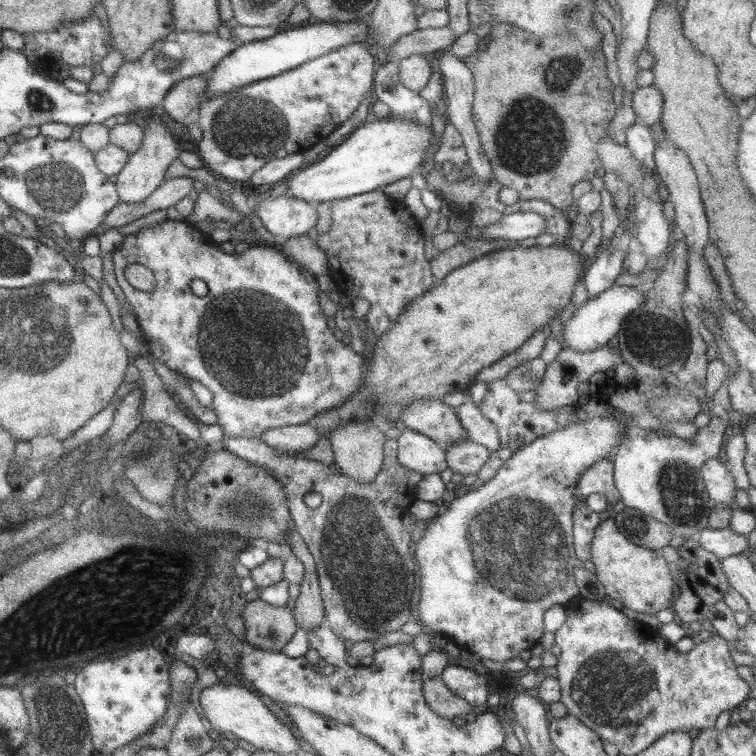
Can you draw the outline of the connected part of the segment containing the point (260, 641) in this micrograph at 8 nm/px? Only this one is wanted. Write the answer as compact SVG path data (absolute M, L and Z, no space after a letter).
M261 598L245 602L240 614L245 629L244 640L259 649L273 652L280 651L298 629L295 617L290 608L287 606L271 606L271 604L267 604L267 602L263 602Z

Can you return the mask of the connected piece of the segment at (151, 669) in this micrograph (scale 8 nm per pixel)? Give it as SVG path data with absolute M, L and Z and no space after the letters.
M155 648L131 650L117 660L87 662L73 674L71 682L84 707L95 753L113 753L152 730L158 718L165 715L172 693L167 658Z

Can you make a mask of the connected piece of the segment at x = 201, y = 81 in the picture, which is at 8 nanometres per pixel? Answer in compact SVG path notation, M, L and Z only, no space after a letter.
M197 75L177 81L162 100L163 110L176 122L183 119L193 108L199 106L207 91L207 76Z

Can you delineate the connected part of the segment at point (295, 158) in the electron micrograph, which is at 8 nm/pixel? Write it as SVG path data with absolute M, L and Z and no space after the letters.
M291 153L283 158L277 158L265 162L261 168L257 168L249 180L253 184L270 184L276 185L282 183L291 174L293 170L297 170L303 162L302 153Z

